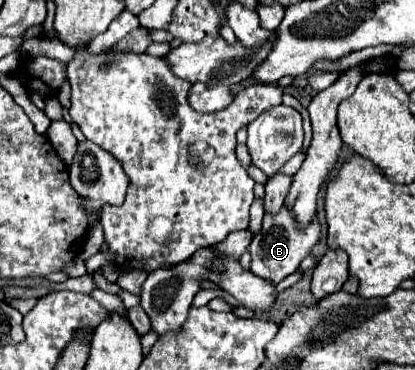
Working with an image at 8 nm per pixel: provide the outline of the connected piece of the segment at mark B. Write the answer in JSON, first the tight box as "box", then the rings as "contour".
{"box":[248,208,320,284],"contour":[[[282,208],[276,216],[264,216],[260,234],[256,234],[248,246],[248,250],[252,254],[250,272],[254,272],[256,276],[262,276],[264,280],[278,284],[282,278],[296,272],[300,262],[310,254],[312,246],[318,242],[318,236],[320,236],[320,224],[316,218],[306,230],[298,230],[290,210],[286,210],[286,208]]]}

